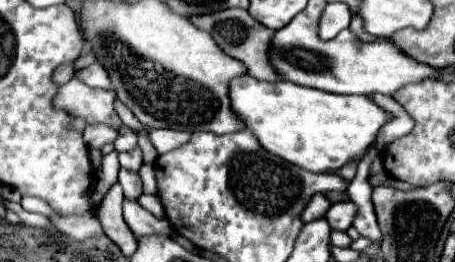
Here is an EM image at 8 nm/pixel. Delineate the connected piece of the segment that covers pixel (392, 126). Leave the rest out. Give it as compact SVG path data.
M371 96L381 108L385 108L389 114L393 114L393 120L389 120L379 136L377 136L377 152L381 154L393 140L401 138L403 134L407 134L411 128L413 128L413 120L411 116L393 100L393 98L387 98L387 96Z

